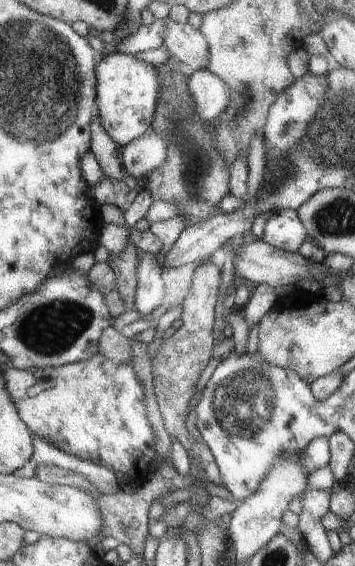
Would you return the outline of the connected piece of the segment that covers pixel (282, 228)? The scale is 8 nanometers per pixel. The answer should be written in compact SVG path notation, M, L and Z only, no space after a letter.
M271 210L261 238L279 250L295 254L297 248L307 240L307 230L297 210Z

